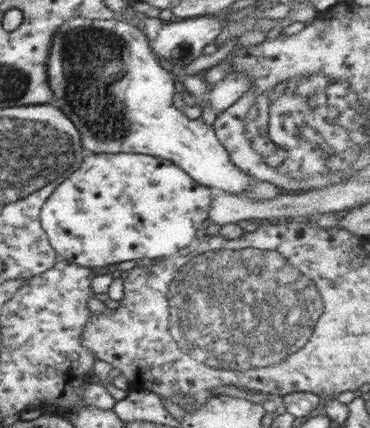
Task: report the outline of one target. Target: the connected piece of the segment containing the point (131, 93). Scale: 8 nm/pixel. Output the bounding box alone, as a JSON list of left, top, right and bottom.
[47,17,258,197]

